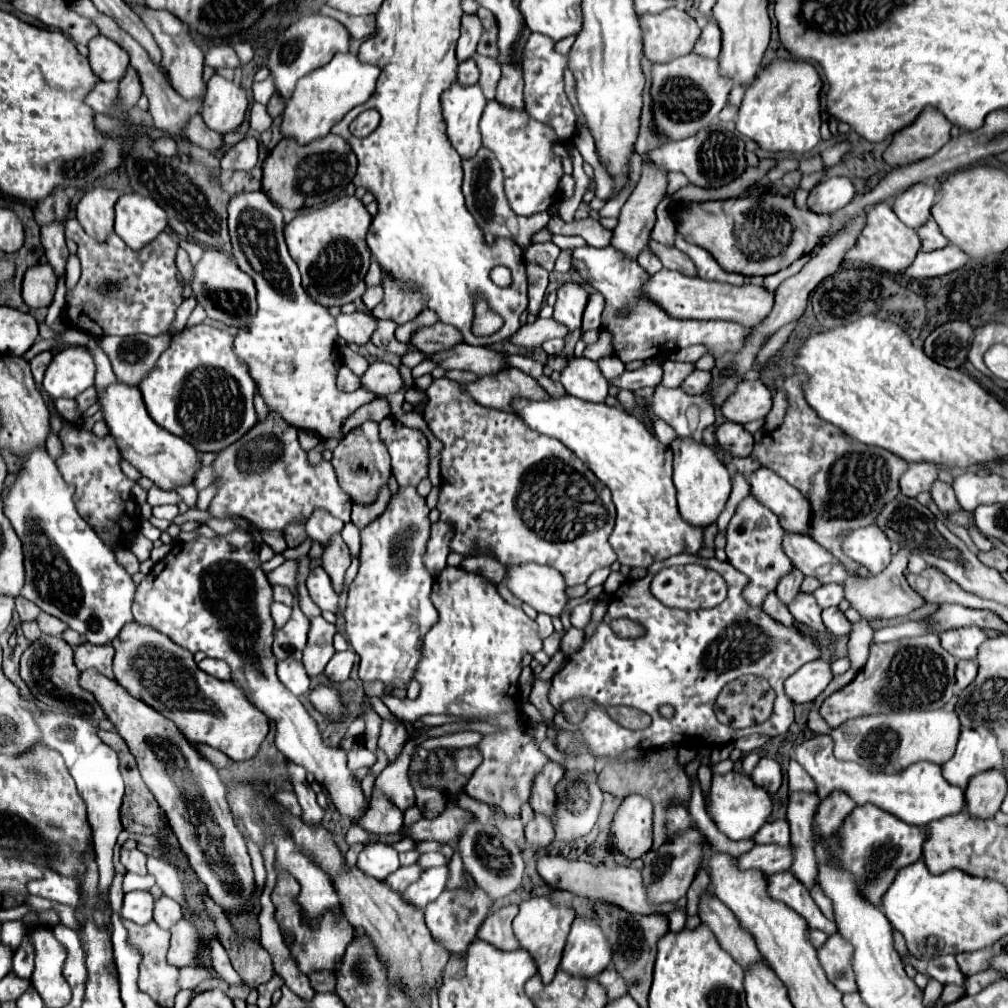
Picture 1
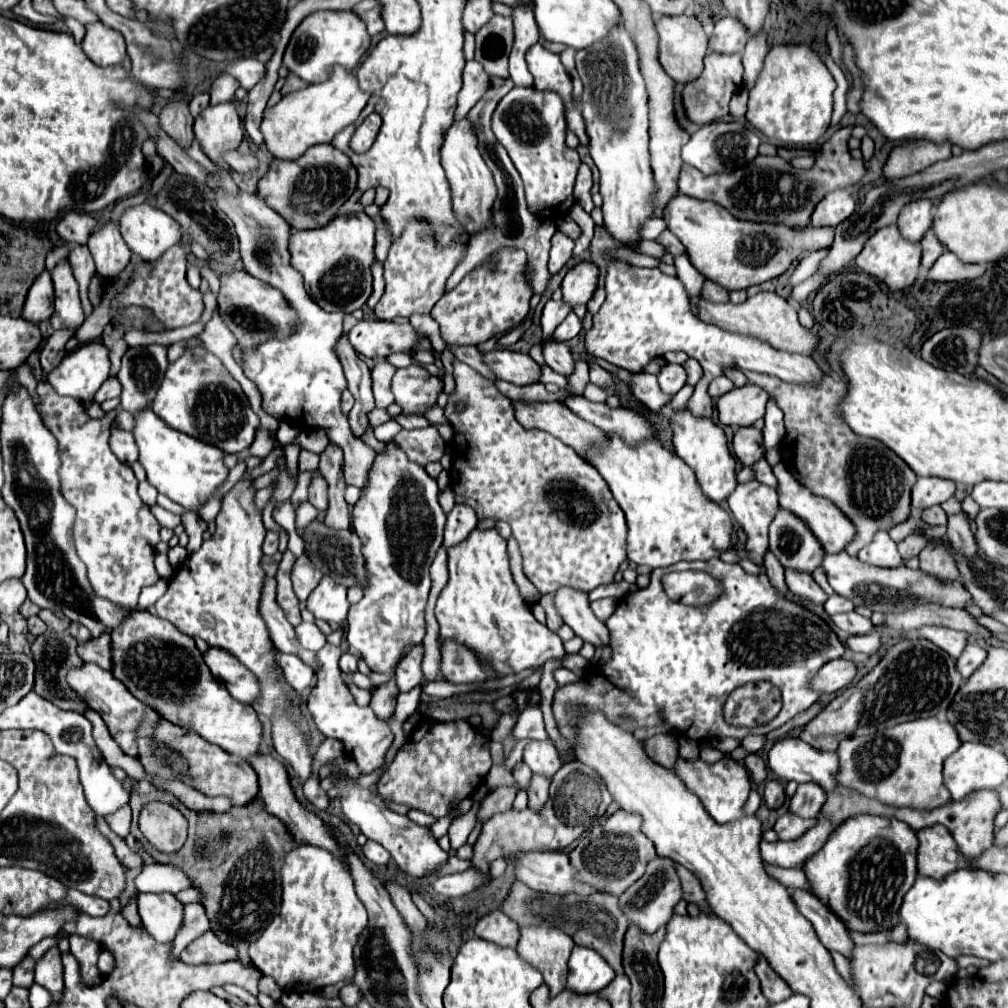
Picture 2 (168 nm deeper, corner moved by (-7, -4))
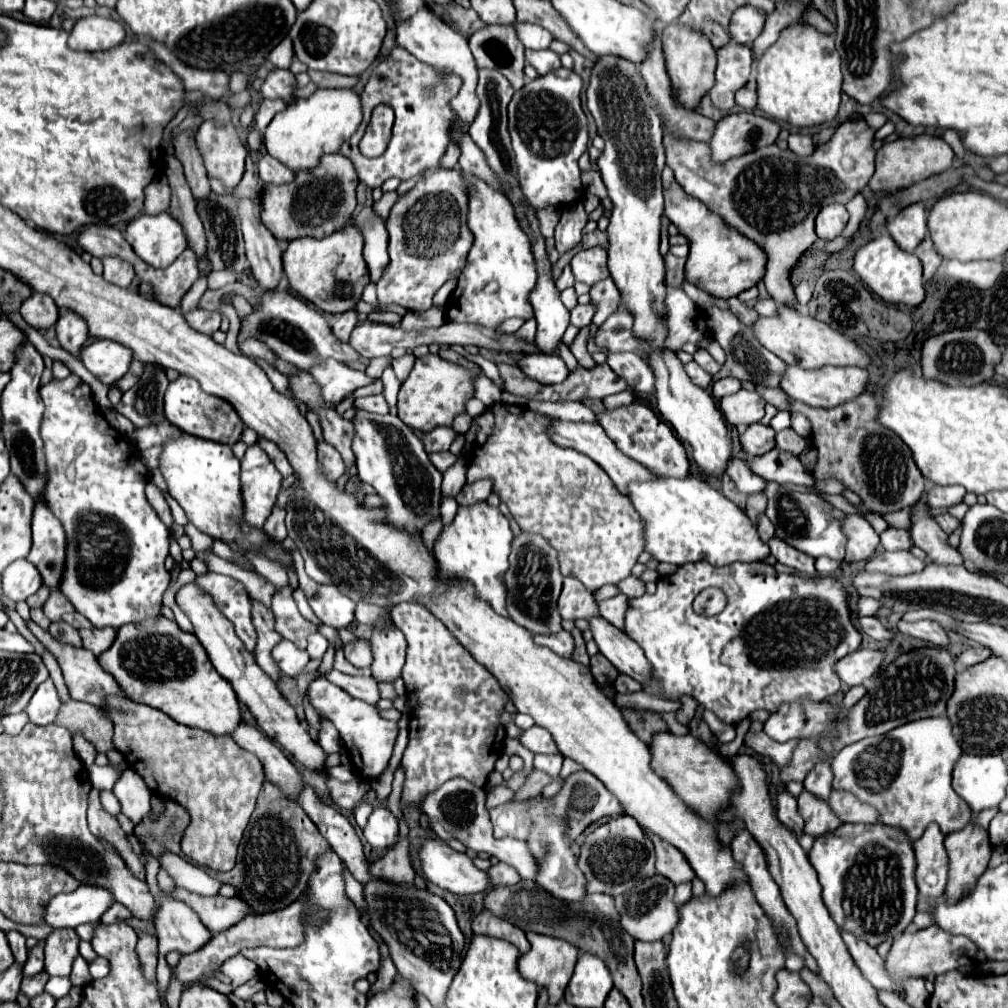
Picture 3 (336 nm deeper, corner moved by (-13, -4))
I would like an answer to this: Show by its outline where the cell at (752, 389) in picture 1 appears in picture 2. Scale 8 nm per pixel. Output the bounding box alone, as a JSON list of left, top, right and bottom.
[717,383,767,427]

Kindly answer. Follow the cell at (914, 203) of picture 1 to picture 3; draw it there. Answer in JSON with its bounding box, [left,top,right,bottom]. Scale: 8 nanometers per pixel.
[887,203,927,253]

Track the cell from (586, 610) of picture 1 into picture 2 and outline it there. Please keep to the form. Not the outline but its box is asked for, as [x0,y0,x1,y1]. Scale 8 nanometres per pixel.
[591,599,617,621]

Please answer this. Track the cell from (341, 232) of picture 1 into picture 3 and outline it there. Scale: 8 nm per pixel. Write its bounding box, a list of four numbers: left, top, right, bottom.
[283,225,369,313]

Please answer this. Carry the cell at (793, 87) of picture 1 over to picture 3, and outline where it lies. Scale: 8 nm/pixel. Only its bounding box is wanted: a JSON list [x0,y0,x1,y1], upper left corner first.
[757,23,841,127]

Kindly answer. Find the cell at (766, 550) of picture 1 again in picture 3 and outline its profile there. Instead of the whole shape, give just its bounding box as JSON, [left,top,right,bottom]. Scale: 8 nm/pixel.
[727,457,765,495]

